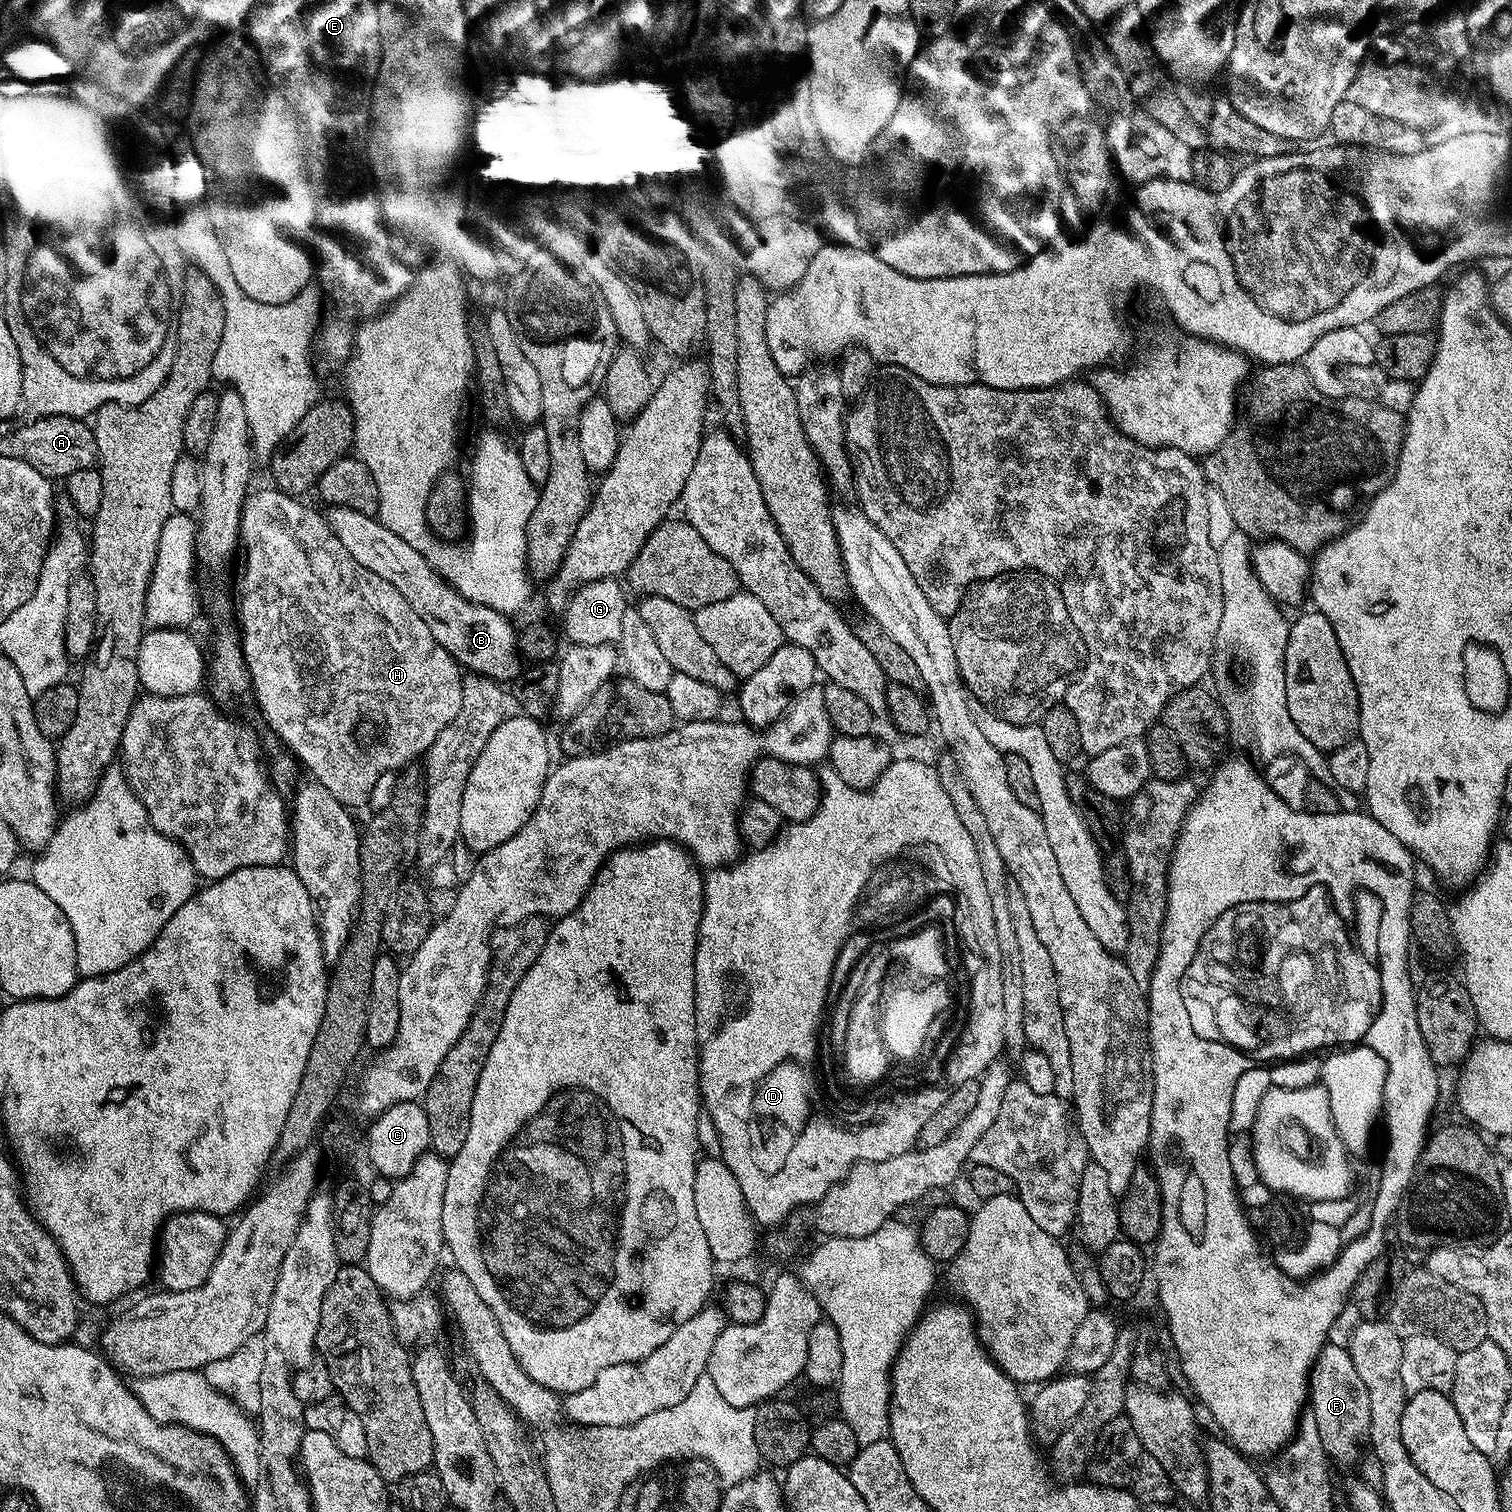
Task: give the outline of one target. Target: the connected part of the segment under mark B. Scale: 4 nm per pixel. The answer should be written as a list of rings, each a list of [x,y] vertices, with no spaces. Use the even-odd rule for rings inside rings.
[[[329,507],[327,511],[330,530],[334,530],[338,542],[346,546],[346,554],[350,554],[358,566],[370,570],[370,574],[378,574],[378,578],[390,582],[390,586],[410,602],[410,610],[426,622],[430,634],[438,638],[438,646],[445,648],[457,664],[469,673],[497,682],[511,682],[520,675],[522,657],[518,651],[518,632],[515,627],[512,629],[513,621],[504,613],[462,598],[462,594],[454,591],[452,585],[428,565],[426,558],[410,546],[410,542],[402,542],[398,534],[386,530],[376,516],[358,514],[358,510],[349,508]]]

